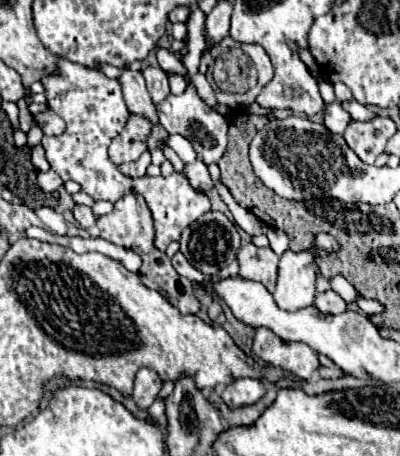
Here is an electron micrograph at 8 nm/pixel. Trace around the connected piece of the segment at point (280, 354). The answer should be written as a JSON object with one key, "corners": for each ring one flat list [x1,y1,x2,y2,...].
{"corners":[[266,327,256,329,252,349,268,365,286,369,300,379,310,379,312,373,320,365,318,363,318,353,312,347,308,347,306,343,284,341]]}

